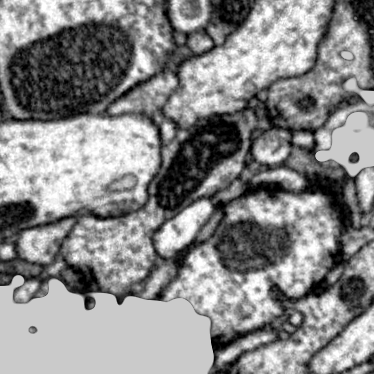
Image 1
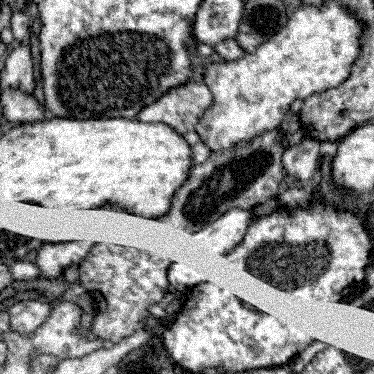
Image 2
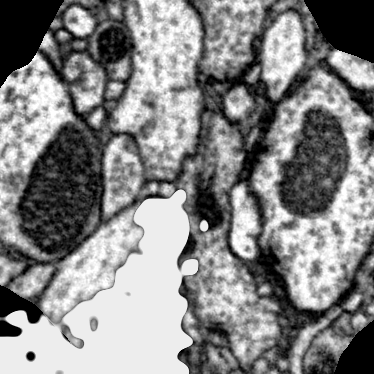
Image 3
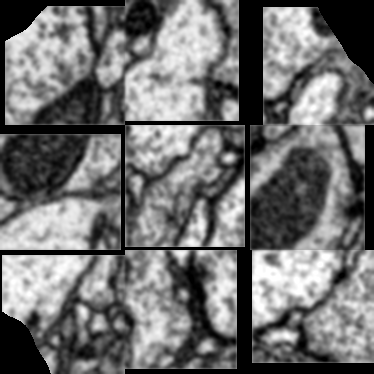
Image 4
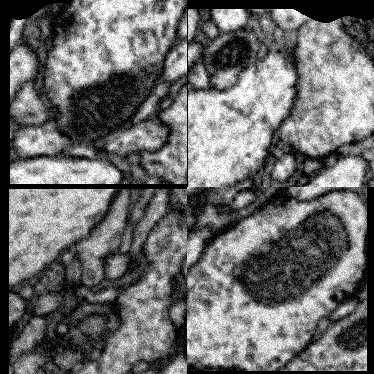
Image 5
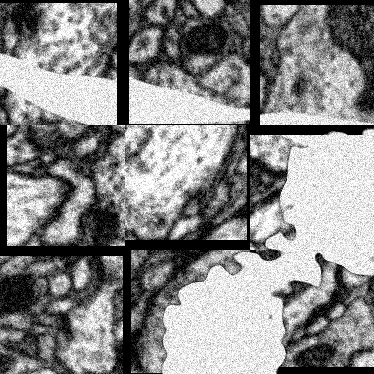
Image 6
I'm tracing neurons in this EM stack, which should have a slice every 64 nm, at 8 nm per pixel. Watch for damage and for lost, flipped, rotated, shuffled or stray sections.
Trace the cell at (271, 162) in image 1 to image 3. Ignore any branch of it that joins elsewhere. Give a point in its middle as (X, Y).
(239, 102)

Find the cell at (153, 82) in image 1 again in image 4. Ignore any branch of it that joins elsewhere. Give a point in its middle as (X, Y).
(102, 154)

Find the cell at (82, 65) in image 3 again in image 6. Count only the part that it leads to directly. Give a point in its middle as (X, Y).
(145, 47)

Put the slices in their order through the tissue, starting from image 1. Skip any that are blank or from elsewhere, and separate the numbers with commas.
1, 2, 3, 4, 5, 6

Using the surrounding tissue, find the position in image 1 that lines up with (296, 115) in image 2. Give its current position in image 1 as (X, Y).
(262, 103)

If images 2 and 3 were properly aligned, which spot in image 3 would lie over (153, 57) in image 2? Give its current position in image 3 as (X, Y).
(75, 151)

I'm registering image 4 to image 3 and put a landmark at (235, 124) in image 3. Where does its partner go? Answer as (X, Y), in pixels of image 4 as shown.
(231, 139)

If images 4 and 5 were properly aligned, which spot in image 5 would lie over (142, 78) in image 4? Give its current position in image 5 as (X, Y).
(215, 106)

